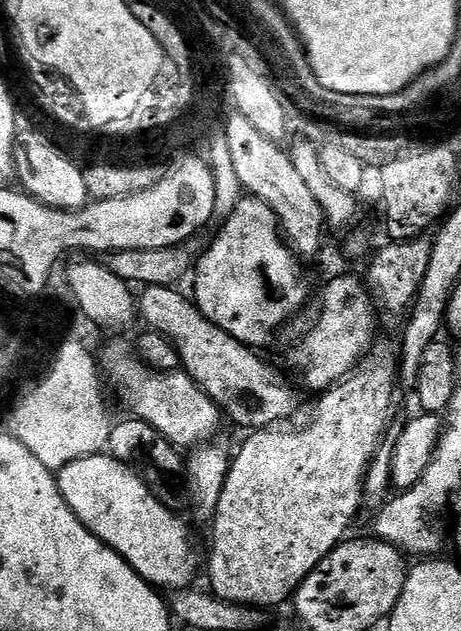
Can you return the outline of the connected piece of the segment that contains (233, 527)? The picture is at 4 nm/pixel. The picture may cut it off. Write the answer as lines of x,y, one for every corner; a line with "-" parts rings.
387,347
384,351
376,350
374,354
370,357
364,358
360,366
356,367
354,371
351,372
350,375
347,376
346,379
343,380
341,383
335,384
334,387
331,388
329,391
322,392
318,396
319,399
315,403
315,408
311,411
311,423
303,423
300,427
291,427
288,431
279,431
283,429
276,429
274,426
265,427
262,429
255,429
250,432
251,435
248,437
247,440
243,443
243,448
240,449
239,452
234,452
232,461
231,461
231,468
229,469
229,473
225,477
225,485
221,489
221,501
217,501
217,509
215,510
215,518
213,522
210,524
211,527
211,560
206,560
205,563
205,575
207,571
207,575
211,578
211,584
209,584
209,590
212,595
216,595
219,599
223,599
226,603
242,603
244,607
249,607
252,609
268,609
267,607
275,607
278,603
283,603
292,598
295,594
295,590
301,585
301,581
305,578
306,575
309,574
310,571
313,569
317,569
317,565
330,553
333,548
339,546
340,543
344,542
348,538
349,532
347,530
351,527
351,522
355,519
355,514
359,511
359,506
364,506
365,503
365,496
363,494
363,479
367,475
367,470
371,468
371,461
375,457
376,451
379,450
379,444
384,442
385,436
383,435
387,431
387,426
391,423
391,410
395,407
395,383
397,387
397,372
399,370
399,360
400,356
397,354
396,348
395,351
391,347

